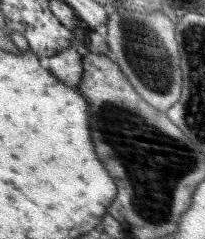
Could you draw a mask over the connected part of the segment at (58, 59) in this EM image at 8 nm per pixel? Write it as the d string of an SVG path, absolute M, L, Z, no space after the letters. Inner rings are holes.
M78 26L72 31L76 34L74 43L69 48L50 57L49 70L55 73L55 77L59 81L63 81L65 85L75 87L81 81L83 75L82 56L77 49L83 45L85 37L83 36L83 30Z

